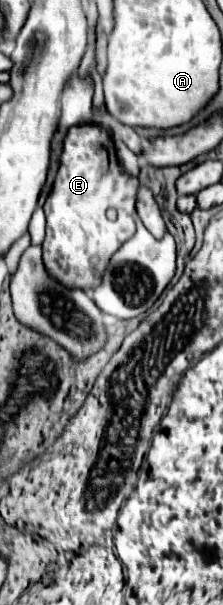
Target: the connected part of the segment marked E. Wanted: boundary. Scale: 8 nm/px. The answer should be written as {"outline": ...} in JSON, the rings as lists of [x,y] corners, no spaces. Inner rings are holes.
{"outline":[[[94,124],[72,126],[64,138],[60,168],[44,202],[44,264],[68,288],[92,290],[110,256],[136,232],[134,204],[138,178],[122,174],[110,136]],[[108,160],[108,166],[106,166]]]}

